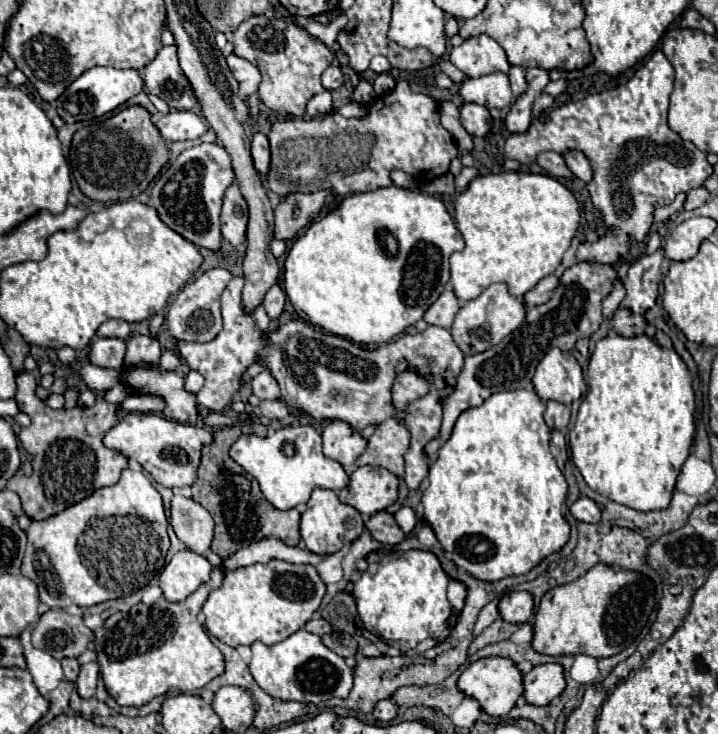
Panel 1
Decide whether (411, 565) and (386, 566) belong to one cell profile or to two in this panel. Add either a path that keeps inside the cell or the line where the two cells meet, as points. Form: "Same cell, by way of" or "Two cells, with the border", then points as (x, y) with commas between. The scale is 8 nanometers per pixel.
Same cell, by way of (400, 564)

